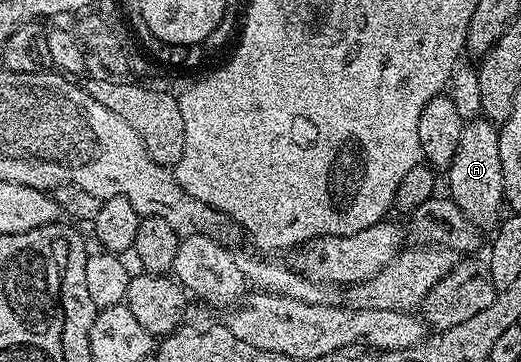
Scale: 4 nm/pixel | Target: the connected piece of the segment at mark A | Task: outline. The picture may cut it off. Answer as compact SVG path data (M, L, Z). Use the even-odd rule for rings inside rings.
M479 117L463 122L460 145L456 149L452 165L448 168L448 175L449 198L453 199L456 205L460 205L460 209L473 223L494 225L499 222L504 211L504 177L500 169L498 127L489 119Z

